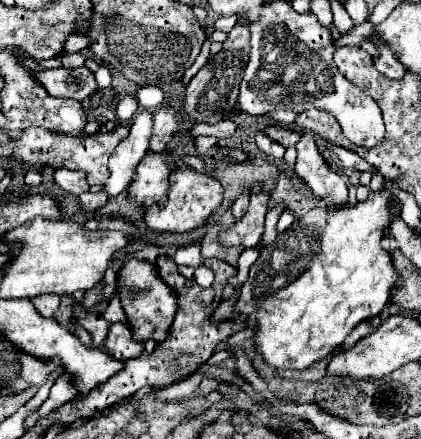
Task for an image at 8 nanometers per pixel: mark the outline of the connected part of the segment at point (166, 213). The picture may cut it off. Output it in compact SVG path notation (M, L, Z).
M180 165L178 169L172 171L168 201L164 205L154 205L152 209L146 209L148 229L156 233L186 233L200 227L208 219L208 215L214 213L222 203L222 191L224 189L216 179L208 175L198 175L190 167Z

